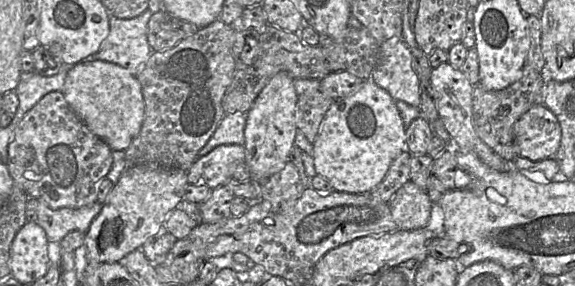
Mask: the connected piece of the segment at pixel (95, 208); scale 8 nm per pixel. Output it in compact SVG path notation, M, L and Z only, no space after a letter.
M36 200L36 223L46 232L48 242L58 247L59 242L71 231L86 233L94 218L101 211L101 204L94 202L80 208L53 210L41 200Z

